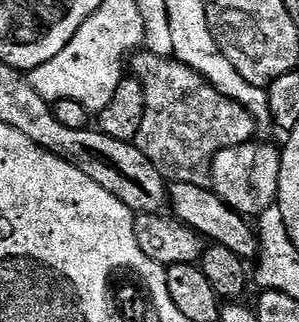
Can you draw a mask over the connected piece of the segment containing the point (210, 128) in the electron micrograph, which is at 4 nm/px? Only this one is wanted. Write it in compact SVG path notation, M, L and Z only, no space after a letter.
M141 50L130 60L131 75L139 80L146 94L146 114L142 114L142 130L138 130L134 143L142 150L142 154L146 154L146 158L150 158L150 162L164 175L165 180L172 184L207 185L212 175L212 160L218 150L253 143L256 120L252 116L255 115L238 102L223 96L209 80L190 70L190 66L167 55L155 56L148 51Z

